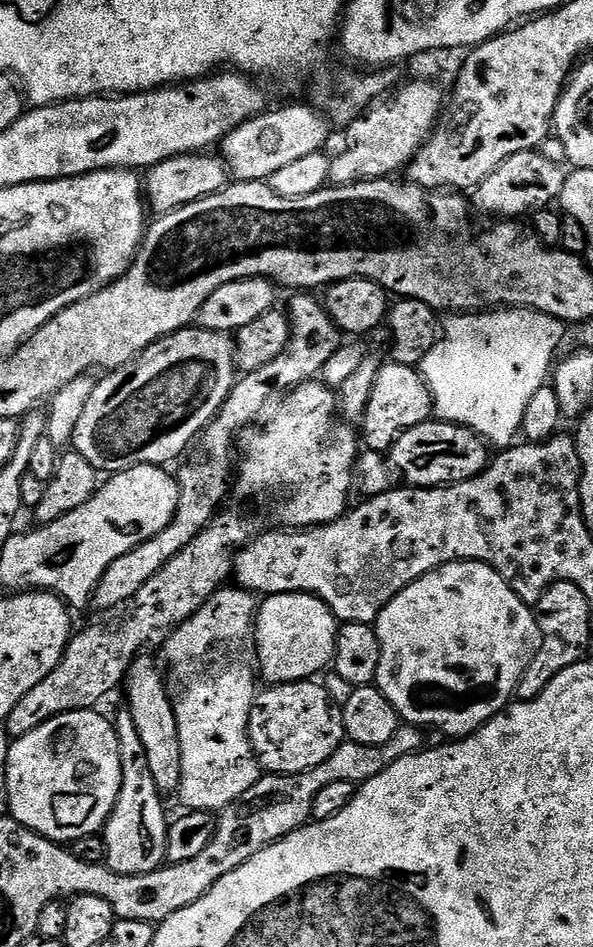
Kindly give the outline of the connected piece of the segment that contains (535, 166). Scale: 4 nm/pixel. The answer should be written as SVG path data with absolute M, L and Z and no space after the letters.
M543 151L519 152L506 158L490 178L482 181L471 193L470 200L475 211L477 208L488 216L496 216L492 218L524 218L520 216L547 209L551 200L559 201L565 175L565 165L546 158Z

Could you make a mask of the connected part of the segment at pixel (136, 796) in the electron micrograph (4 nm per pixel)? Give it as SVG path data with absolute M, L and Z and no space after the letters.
M126 710L114 716L118 734L118 746L122 758L122 786L118 802L102 829L105 842L105 861L110 870L123 876L141 876L156 871L165 863L166 842L170 816L164 813L162 794L154 786L150 766L146 762L146 750L142 750L142 738L138 738L138 726Z

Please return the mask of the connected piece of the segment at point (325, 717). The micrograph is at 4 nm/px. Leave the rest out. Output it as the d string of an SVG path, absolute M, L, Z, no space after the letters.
M297 680L295 684L274 684L257 695L248 733L265 773L289 776L305 772L326 762L326 758L330 758L330 754L344 743L343 715L328 695L327 687L316 683L320 682Z

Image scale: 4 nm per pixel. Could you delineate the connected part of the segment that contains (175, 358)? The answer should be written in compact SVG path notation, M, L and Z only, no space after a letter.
M189 326L187 328L181 328L179 332L172 332L169 336L161 336L155 344L151 344L149 348L145 348L129 364L124 364L121 368L113 368L107 374L101 375L97 379L94 386L94 394L90 394L90 402L86 402L86 410L82 410L82 418L78 418L78 430L74 430L71 447L78 454L82 454L82 458L86 458L86 462L90 462L90 466L94 466L97 473L100 474L124 472L128 468L142 466L143 464L171 465L171 460L178 459L187 450L188 443L192 439L193 443L203 433L204 429L212 423L212 420L216 416L216 413L220 411L220 407L223 406L225 398L230 394L232 385L236 383L237 379L238 369L234 363L234 344L225 333L211 332L199 326Z

